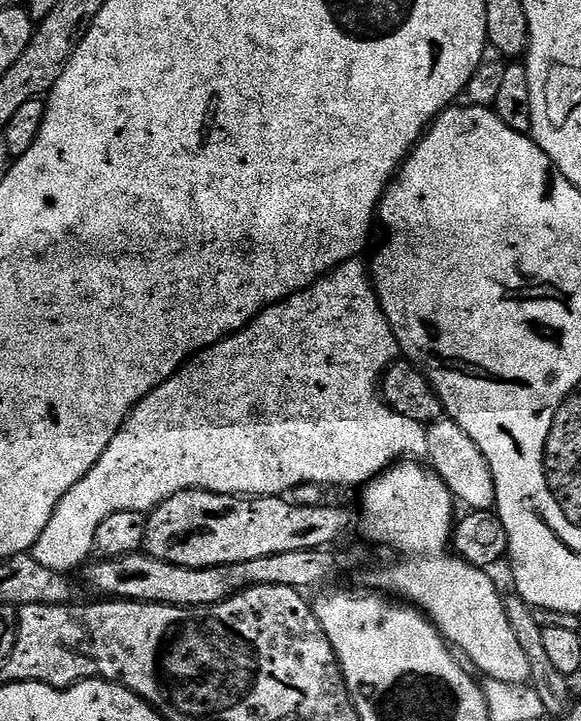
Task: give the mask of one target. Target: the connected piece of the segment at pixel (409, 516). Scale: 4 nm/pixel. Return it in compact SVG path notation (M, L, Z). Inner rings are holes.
M416 458L401 459L363 485L364 528L368 531L369 538L376 544L389 544L396 548L398 555L404 556L397 564L392 564L385 572L377 574L376 584L380 587L377 589L419 609L435 624L453 649L461 648L472 659L471 667L476 667L480 674L498 682L527 685L532 667L526 658L526 650L522 650L518 638L514 638L505 597L496 593L496 584L488 577L491 575L485 569L466 563L450 551L454 540L454 525L458 520L457 501L440 473L427 463L420 463L424 462Z

